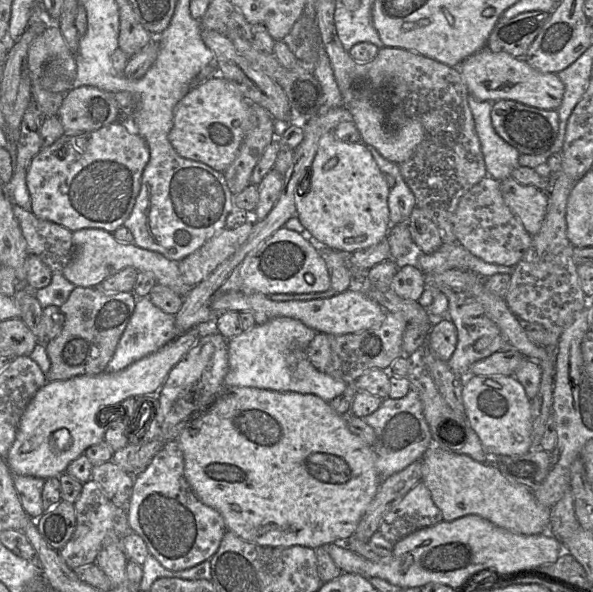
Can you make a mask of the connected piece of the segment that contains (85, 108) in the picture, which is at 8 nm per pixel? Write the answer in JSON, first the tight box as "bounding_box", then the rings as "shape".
{"bounding_box":[57,86,121,133],"shape":[[[80,86],[67,93],[57,117],[66,133],[92,132],[121,119],[114,94],[93,86]]]}

